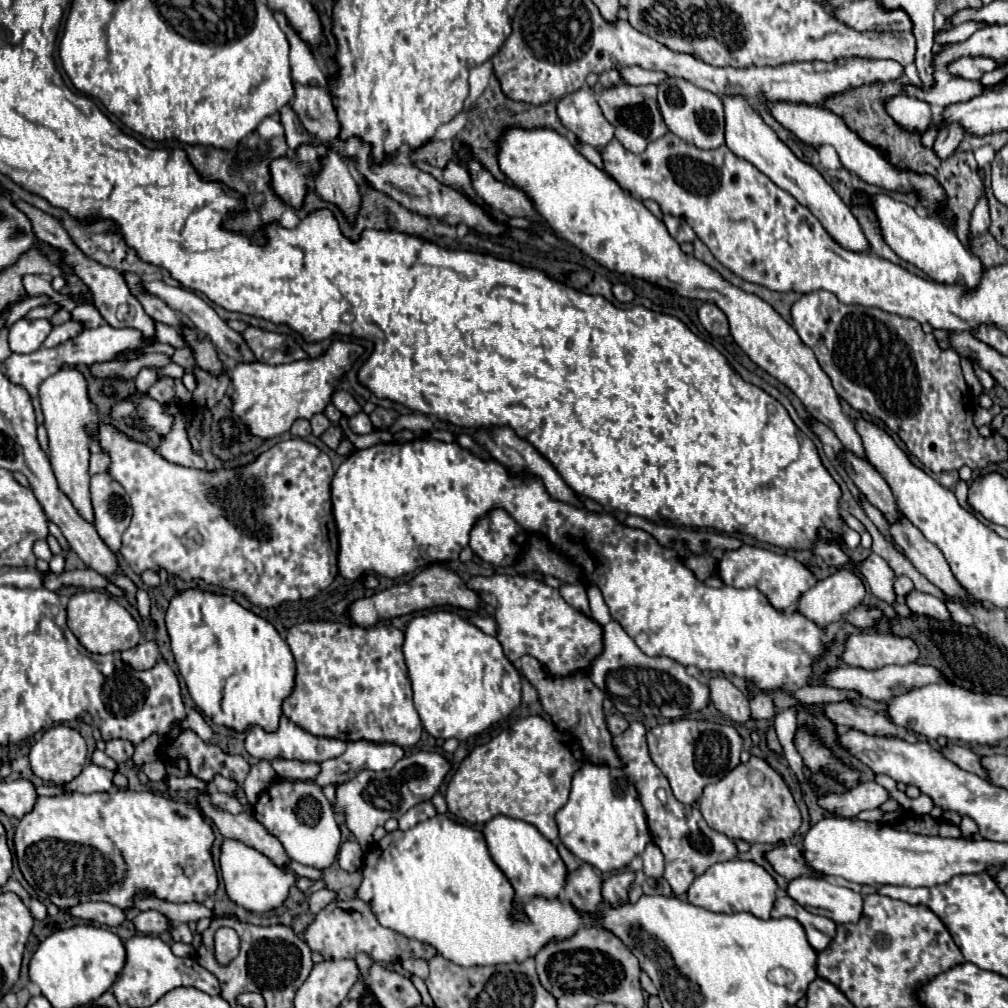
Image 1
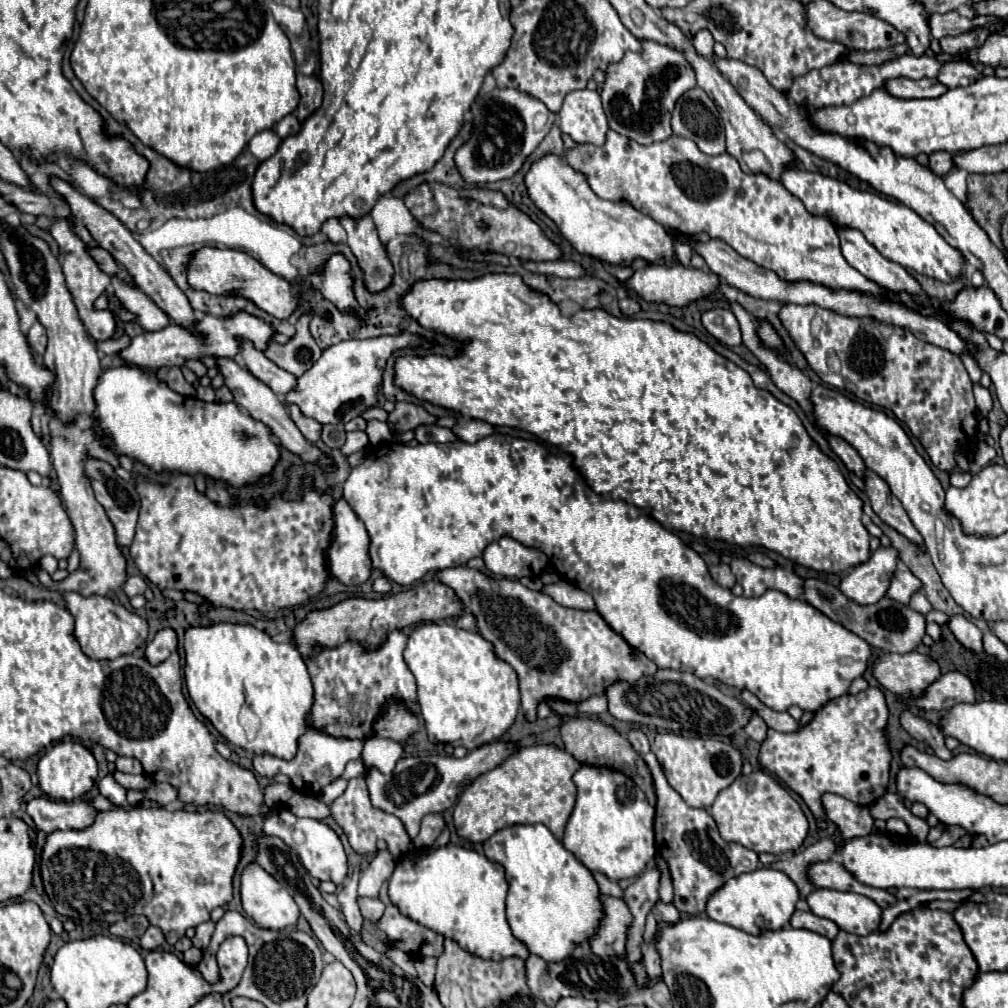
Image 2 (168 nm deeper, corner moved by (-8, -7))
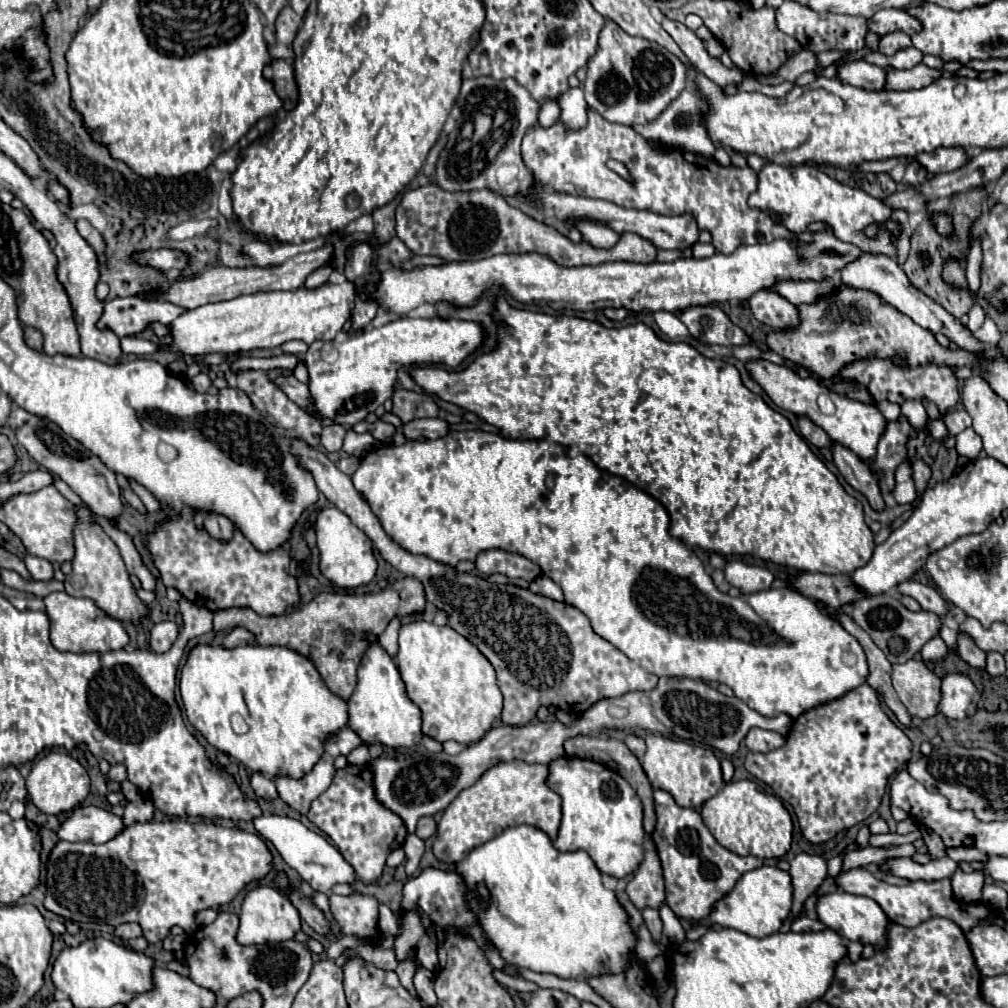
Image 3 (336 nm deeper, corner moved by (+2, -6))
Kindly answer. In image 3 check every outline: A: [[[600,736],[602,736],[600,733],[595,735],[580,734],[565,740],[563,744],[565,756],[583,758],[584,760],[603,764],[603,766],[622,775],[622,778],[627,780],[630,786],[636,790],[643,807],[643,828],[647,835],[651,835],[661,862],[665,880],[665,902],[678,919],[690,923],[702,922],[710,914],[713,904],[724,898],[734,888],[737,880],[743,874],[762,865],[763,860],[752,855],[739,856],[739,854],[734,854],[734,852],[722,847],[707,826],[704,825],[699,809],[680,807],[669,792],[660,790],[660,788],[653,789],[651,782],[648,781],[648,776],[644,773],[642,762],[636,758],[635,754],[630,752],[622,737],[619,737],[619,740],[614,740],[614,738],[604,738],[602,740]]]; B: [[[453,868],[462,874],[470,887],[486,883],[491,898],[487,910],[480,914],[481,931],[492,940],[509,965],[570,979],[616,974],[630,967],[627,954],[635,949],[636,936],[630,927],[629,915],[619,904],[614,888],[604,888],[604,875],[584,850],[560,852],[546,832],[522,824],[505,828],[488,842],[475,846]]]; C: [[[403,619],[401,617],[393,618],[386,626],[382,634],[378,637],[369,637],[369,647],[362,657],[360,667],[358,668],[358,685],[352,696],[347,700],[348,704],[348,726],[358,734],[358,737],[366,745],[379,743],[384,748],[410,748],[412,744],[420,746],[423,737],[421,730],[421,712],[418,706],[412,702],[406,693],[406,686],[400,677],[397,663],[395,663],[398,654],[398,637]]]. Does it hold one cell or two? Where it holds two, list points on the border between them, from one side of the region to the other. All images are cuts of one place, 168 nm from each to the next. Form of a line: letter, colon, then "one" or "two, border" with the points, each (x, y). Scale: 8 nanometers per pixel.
A: two, border (653, 789), (652, 800), (655, 821), (651, 834)
B: one
C: two, border (377, 637), (378, 644), (394, 659)

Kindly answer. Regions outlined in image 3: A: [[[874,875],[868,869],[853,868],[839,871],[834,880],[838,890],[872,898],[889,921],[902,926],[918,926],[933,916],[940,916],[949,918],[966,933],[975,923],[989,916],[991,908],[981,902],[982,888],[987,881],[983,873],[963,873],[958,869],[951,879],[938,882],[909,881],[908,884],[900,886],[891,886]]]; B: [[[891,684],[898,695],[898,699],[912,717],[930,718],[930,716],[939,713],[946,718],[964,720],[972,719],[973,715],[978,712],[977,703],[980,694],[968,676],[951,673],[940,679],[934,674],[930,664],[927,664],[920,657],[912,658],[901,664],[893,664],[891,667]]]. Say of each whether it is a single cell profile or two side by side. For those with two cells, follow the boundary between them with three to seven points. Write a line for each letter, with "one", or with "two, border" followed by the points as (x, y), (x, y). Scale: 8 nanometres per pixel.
A: two, border (951, 879), (951, 892), (959, 901), (969, 903), (980, 901)
B: two, border (941, 679), (940, 696), (936, 707), (937, 712)

